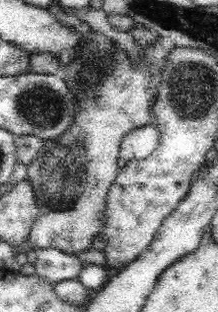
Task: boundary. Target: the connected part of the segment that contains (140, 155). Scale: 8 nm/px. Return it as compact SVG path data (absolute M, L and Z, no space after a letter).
M154 123L127 132L120 143L120 157L126 160L142 160L150 156L159 145L160 135Z

